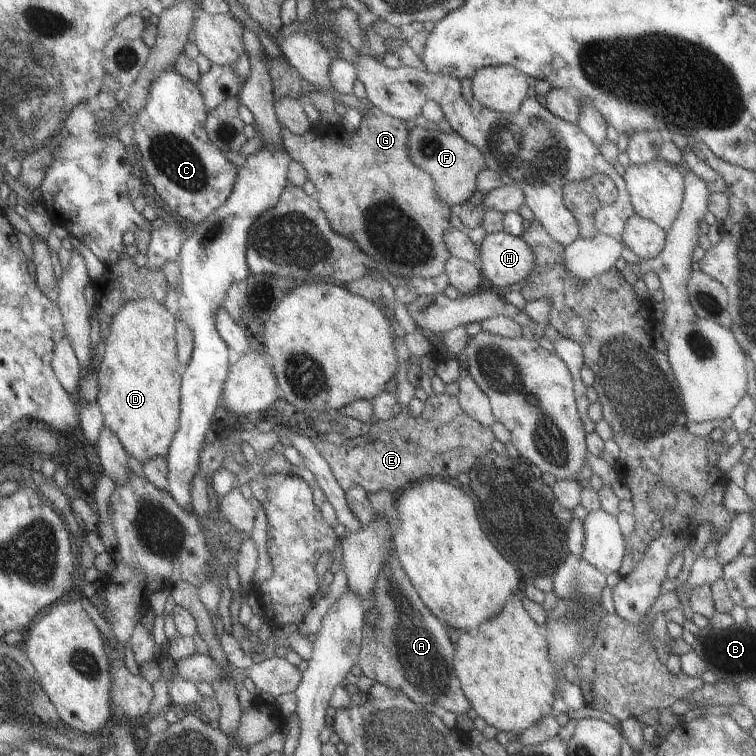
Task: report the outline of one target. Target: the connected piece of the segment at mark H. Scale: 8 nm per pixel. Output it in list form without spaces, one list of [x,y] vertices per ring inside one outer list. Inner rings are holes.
[[[506,231],[487,234],[480,244],[479,270],[501,289],[515,282],[522,283],[532,272],[535,254],[520,236]]]

